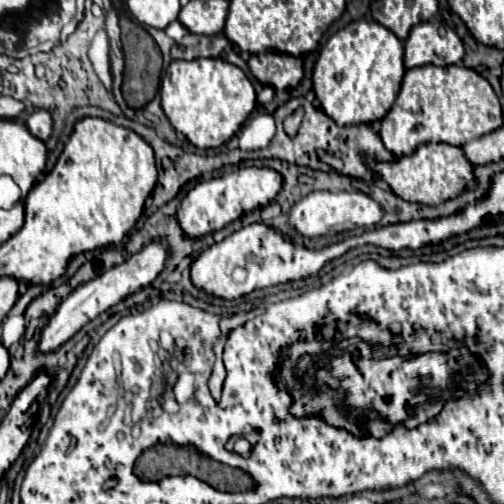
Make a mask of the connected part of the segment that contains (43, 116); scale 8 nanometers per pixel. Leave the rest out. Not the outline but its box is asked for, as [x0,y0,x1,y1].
[26,109,54,141]

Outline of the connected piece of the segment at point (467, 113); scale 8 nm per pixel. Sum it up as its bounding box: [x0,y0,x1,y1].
[380,65,503,157]

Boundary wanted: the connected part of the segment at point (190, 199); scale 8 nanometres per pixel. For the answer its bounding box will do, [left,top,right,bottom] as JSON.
[178,167,282,237]

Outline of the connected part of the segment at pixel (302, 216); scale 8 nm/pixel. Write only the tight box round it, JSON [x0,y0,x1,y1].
[288,191,382,239]

